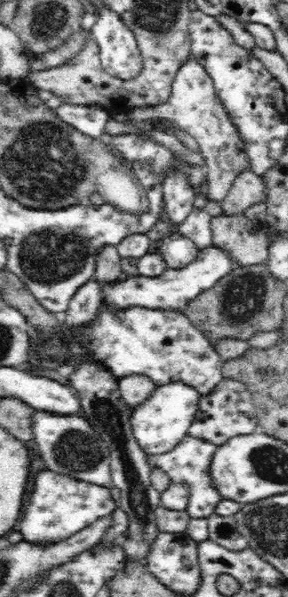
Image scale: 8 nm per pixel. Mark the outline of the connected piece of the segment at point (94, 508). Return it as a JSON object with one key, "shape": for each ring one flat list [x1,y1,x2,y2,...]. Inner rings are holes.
{"shape":[[43,467,33,474,31,492,21,516,20,532,24,536,23,540,28,542,44,539,58,542,90,526,100,517,112,514,116,508,117,503,107,488,79,482]]}

